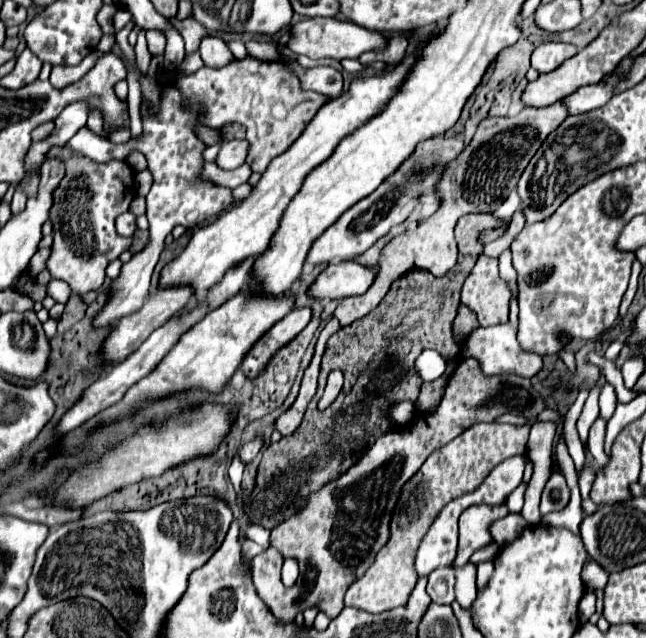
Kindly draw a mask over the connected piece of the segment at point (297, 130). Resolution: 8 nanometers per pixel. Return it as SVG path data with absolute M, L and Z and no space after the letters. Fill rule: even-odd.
M252 56L234 58L222 68L204 66L194 74L178 78L176 88L184 90L184 98L196 98L196 102L188 102L188 110L206 110L206 116L200 118L202 126L214 128L226 122L240 122L248 128L246 140L250 148L246 164L252 172L264 172L272 158L286 152L326 102L324 96L302 90L296 74L280 60L264 62Z

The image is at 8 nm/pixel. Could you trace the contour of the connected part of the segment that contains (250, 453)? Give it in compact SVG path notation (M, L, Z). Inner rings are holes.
M256 436L254 440L250 440L250 442L246 442L242 448L240 448L240 458L244 460L244 462L250 462L258 452L260 452L260 448L262 448L262 444L264 444L264 438L262 436Z

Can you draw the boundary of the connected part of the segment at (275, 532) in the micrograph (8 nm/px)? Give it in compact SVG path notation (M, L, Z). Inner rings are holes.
M460 358L456 370L448 378L444 396L436 410L416 414L406 426L380 436L362 454L356 466L346 470L334 482L328 482L328 486L322 486L292 518L286 518L284 522L280 522L280 526L270 530L270 546L277 548L284 556L298 558L300 578L308 578L306 574L310 574L310 582L304 580L296 582L292 588L286 588L280 580L282 554L274 550L263 552L264 548L247 540L240 532L242 555L246 562L252 559L252 580L258 596L282 622L292 622L296 612L302 612L308 606L318 606L330 618L336 618L344 608L344 594L348 586L372 566L378 550L386 544L388 524L398 502L400 488L416 474L416 470L420 470L424 460L476 422L496 420L506 412L536 418L536 414L540 414L542 410L542 396L534 390L530 380L516 378L514 374L488 378L480 370L480 362L476 362L476 358ZM312 530L320 530L320 562L312 560Z

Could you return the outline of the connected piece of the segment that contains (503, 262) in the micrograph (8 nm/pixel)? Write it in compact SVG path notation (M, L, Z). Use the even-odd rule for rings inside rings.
M506 250L502 256L500 256L500 276L504 280L510 282L510 288L512 288L512 294L516 296L518 290L516 290L516 270L512 266L512 256L510 256L510 250Z

